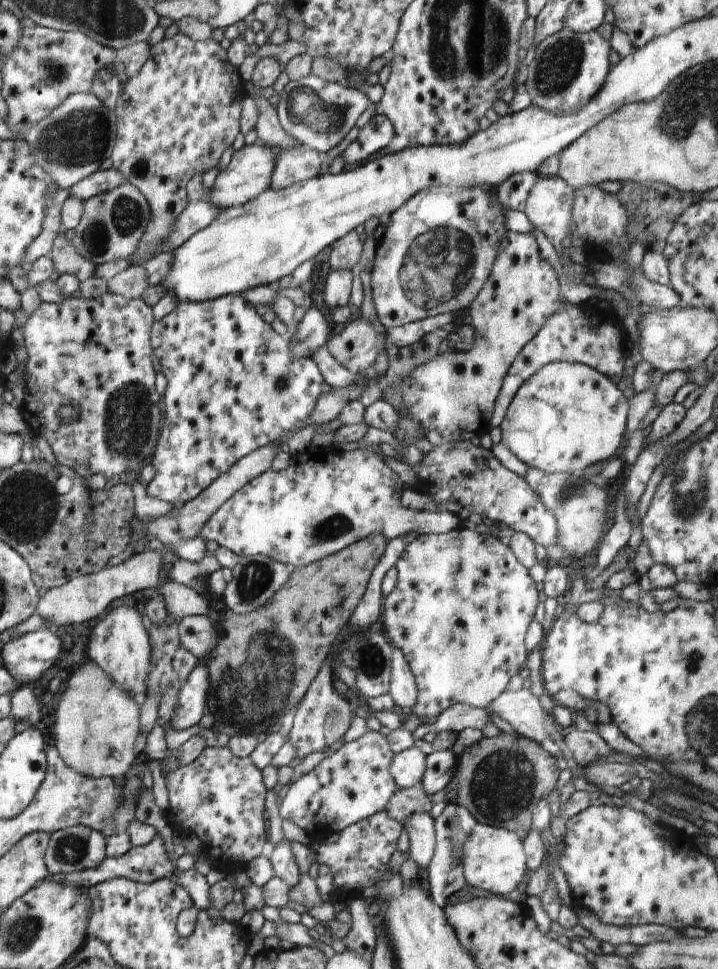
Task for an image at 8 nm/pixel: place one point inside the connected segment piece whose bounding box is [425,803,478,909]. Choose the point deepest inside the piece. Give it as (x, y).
(452, 827)

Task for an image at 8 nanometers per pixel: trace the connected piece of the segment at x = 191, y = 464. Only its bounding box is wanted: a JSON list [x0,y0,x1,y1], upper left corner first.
[146,295,323,508]

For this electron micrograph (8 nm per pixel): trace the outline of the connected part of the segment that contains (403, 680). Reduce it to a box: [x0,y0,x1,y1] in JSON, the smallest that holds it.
[389,646,417,712]

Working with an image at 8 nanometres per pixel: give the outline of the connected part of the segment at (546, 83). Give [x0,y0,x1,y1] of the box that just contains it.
[524,27,610,115]

